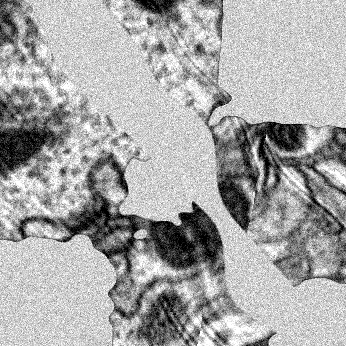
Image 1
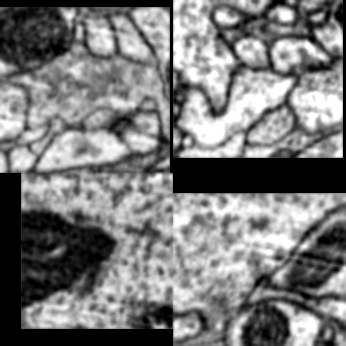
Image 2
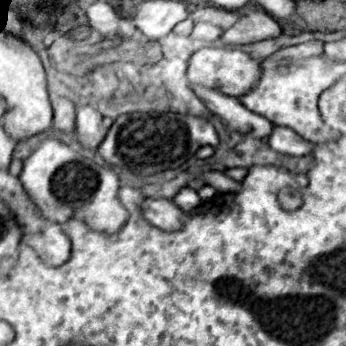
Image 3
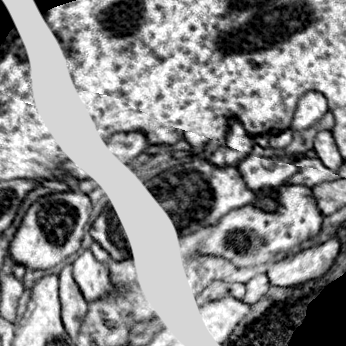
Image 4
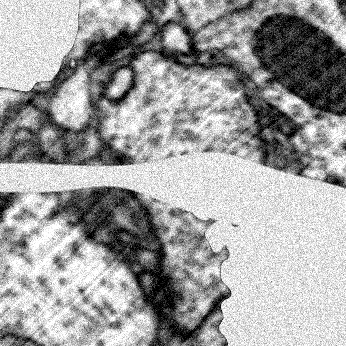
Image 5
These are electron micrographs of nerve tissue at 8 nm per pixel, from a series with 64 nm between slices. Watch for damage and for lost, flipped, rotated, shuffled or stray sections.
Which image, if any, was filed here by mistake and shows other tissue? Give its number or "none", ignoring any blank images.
5

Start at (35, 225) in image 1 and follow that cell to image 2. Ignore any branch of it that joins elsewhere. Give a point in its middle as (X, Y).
(225, 18)

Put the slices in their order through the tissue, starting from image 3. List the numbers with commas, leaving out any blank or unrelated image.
3, 2, 4, 1

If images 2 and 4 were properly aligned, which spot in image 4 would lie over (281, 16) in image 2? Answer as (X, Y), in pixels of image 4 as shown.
(283, 144)

